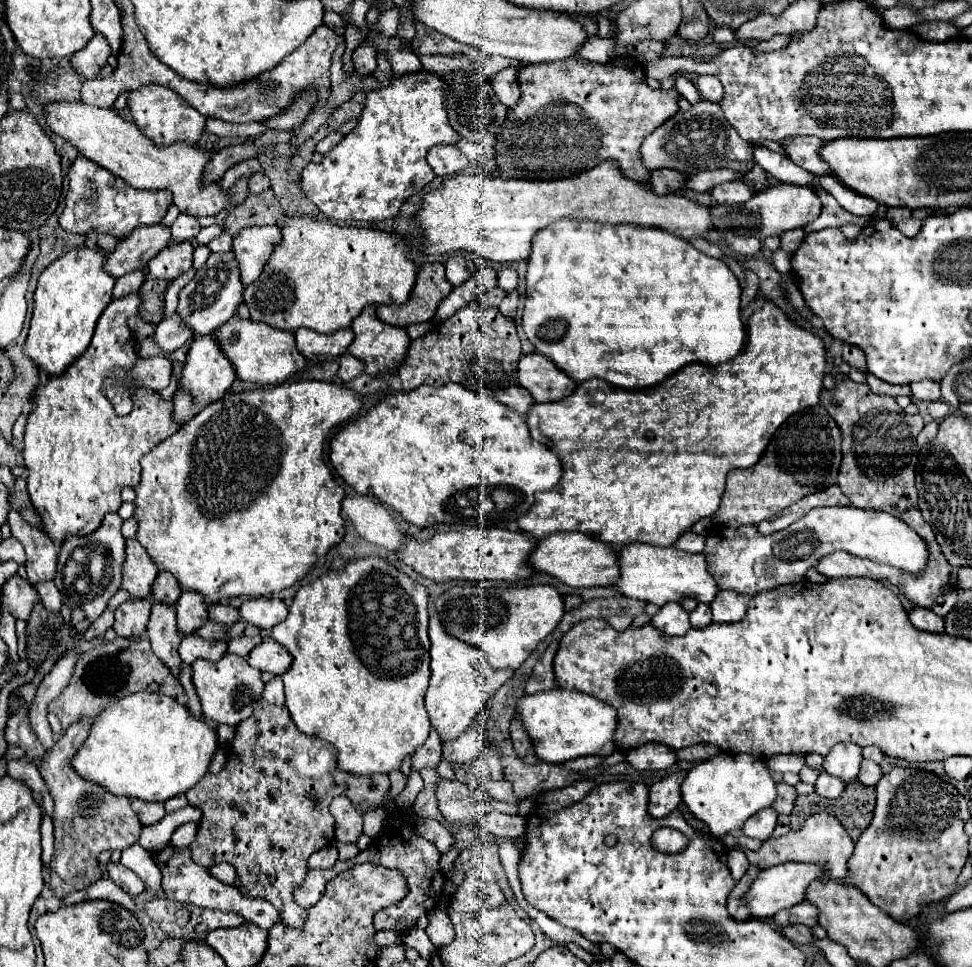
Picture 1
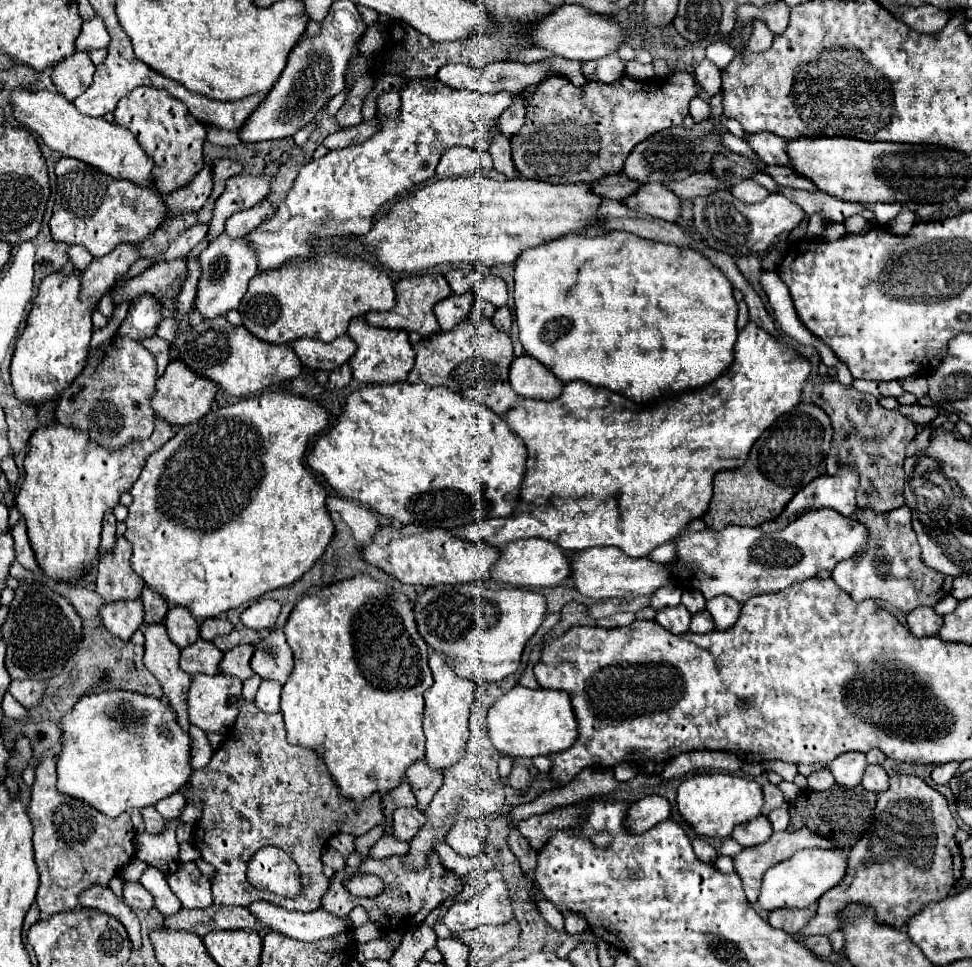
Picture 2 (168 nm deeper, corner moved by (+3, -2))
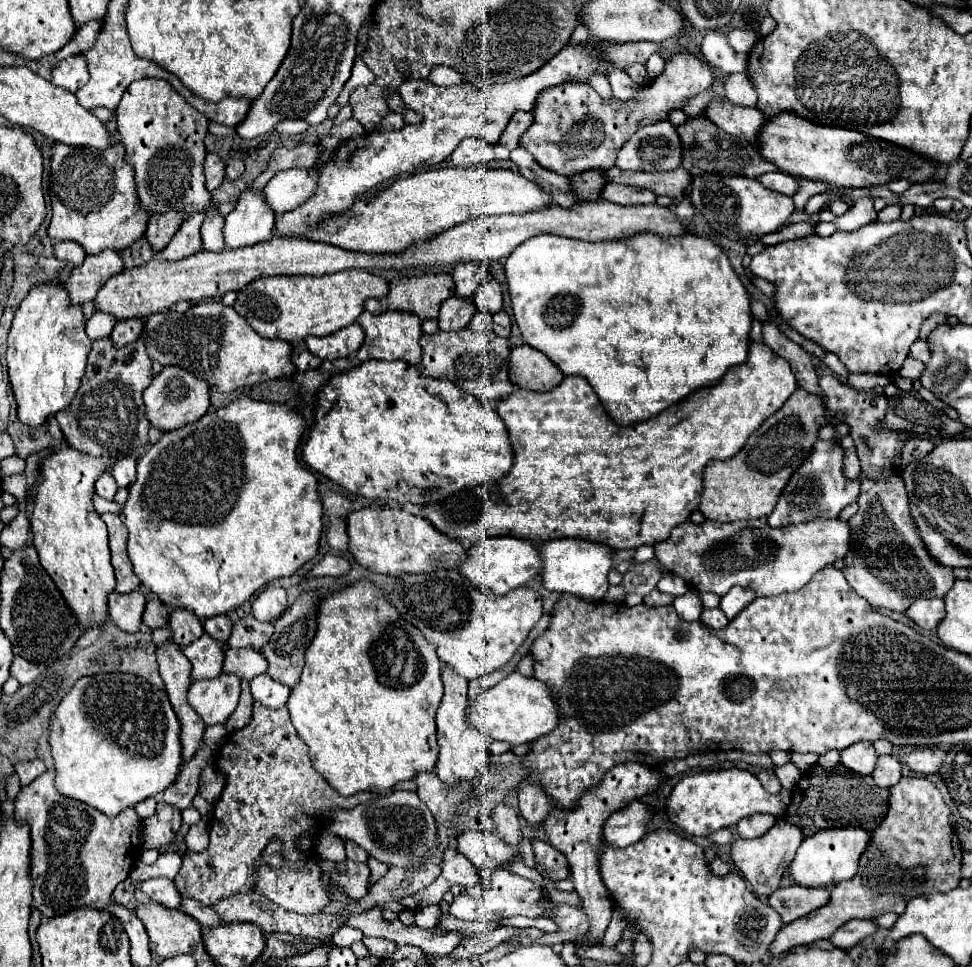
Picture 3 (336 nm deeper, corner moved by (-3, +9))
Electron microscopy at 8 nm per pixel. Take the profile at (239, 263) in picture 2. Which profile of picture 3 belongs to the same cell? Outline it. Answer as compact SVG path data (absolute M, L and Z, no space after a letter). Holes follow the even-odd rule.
M244 191L236 203L236 209L224 219L224 243L228 249L240 249L258 245L274 237L274 213L264 205L262 193Z

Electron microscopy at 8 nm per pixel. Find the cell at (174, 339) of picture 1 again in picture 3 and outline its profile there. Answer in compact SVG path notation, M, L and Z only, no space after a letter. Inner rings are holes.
M208 207L208 217L204 221L206 223L202 225L202 249L204 251L222 251L224 249L224 239L222 239L224 217L220 217L214 207Z

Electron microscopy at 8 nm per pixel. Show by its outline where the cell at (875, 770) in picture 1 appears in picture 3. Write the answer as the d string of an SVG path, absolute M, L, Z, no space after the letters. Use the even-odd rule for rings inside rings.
M884 755L884 757L878 757L872 777L878 787L892 787L900 781L902 777L900 771L902 771L900 761L894 755Z

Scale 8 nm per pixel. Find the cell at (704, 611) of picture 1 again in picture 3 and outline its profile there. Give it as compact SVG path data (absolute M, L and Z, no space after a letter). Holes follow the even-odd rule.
M704 609L700 621L702 621L704 625L712 627L712 629L722 629L722 627L728 625L728 619L726 619L726 615L722 613L722 609Z

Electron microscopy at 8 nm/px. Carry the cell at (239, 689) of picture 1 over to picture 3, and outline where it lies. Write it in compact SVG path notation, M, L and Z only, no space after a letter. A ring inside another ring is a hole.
M224 673L214 679L198 679L188 689L188 703L206 725L226 723L240 697L240 679Z

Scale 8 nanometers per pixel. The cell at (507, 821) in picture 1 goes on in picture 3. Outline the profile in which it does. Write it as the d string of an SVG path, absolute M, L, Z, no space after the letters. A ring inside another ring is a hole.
M534 839L532 847L534 847L534 855L536 855L536 869L542 877L552 879L552 881L570 877L568 861L558 849L554 849L552 845L548 845L540 839Z

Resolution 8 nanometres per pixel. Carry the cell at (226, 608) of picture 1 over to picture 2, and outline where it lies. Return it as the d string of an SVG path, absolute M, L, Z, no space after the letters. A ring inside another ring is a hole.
M208 618L200 624L200 638L202 640L214 640L214 636L228 634L234 626L226 618Z

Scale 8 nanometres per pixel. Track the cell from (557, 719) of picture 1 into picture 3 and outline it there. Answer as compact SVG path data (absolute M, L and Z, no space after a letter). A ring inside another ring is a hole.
M514 671L498 685L486 689L474 701L472 709L468 711L468 719L484 735L490 735L496 741L506 741L514 747L532 743L554 731L560 723L560 711L558 701L552 697L552 689L544 681L538 681L536 677L524 677Z

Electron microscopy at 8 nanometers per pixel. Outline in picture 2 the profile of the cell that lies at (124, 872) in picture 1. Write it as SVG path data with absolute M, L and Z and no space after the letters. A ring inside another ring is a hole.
M126 882L124 884L124 902L134 910L154 908L154 896L138 882Z

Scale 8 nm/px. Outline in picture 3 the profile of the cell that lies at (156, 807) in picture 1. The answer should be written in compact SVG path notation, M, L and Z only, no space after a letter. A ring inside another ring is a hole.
M158 803L156 813L150 819L142 821L142 841L146 849L158 849L172 843L178 827L182 825L180 809L168 803Z

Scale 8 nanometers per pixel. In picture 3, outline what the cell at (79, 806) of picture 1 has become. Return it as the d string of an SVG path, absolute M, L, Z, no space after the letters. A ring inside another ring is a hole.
M48 769L46 773L36 777L28 787L22 787L14 801L16 803L14 817L18 821L28 823L32 831L30 853L32 853L32 879L34 879L34 907L42 911L42 917L54 917L54 915L60 915L60 913L66 913L70 909L84 907L84 905L104 909L116 885L122 883L130 875L134 863L140 857L142 821L136 815L134 807L124 809L116 817L108 817L82 801L62 797L54 787L54 775L56 771Z

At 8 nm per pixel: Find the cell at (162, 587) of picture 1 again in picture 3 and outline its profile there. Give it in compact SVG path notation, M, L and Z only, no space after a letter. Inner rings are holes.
M150 597L144 609L144 617L142 617L144 625L150 629L156 627L166 627L168 625L168 607L164 603L160 603L160 599Z

